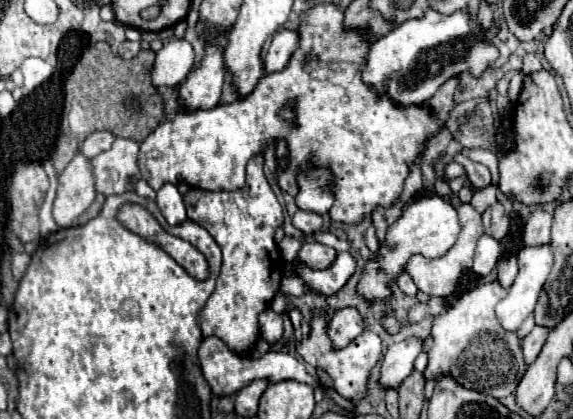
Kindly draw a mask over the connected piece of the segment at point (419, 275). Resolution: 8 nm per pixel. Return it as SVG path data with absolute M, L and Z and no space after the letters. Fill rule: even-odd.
M463 204L457 209L457 212L462 230L460 230L456 244L444 256L432 258L432 260L430 258L424 258L424 256L412 256L408 260L406 272L416 282L418 290L422 290L428 296L444 296L446 298L446 296L450 296L456 290L462 270L472 266L472 256L474 256L474 248L476 248L478 238L484 234L481 214L474 210L470 204Z

